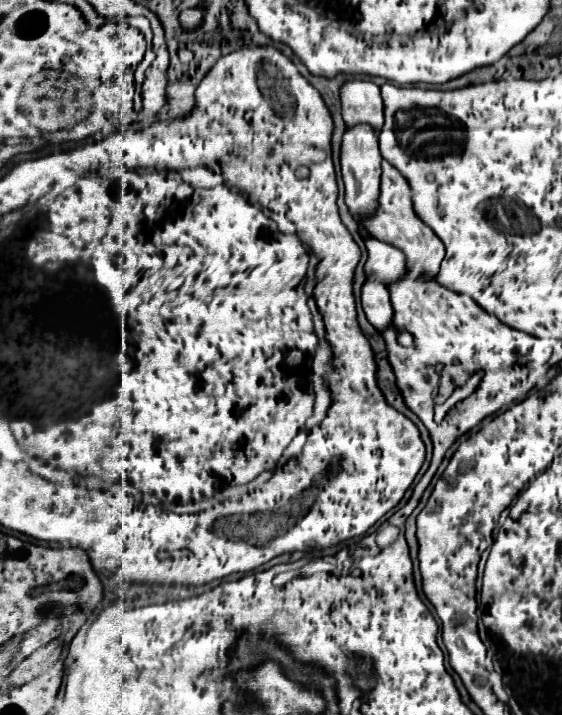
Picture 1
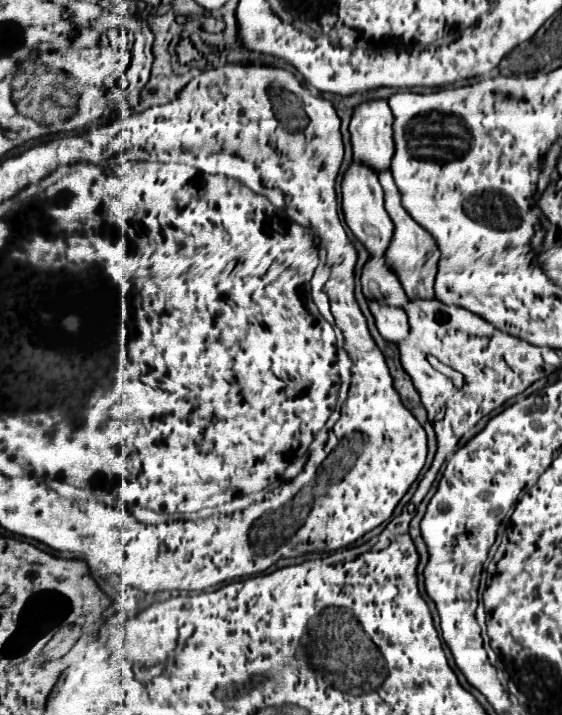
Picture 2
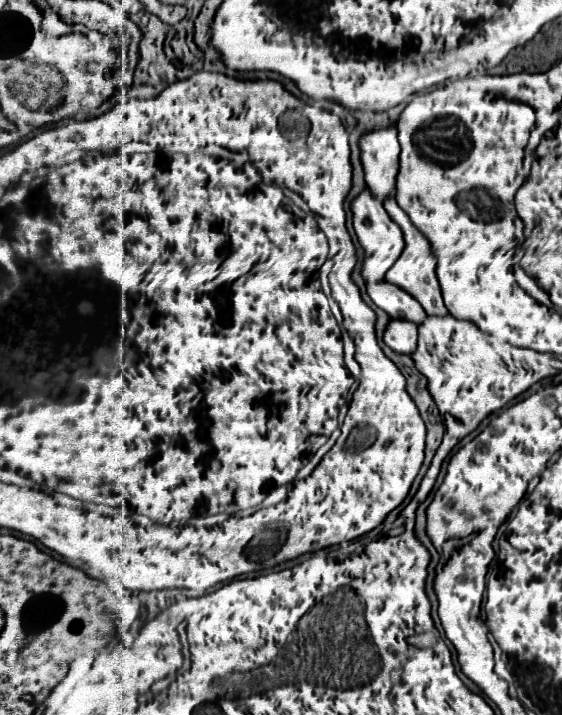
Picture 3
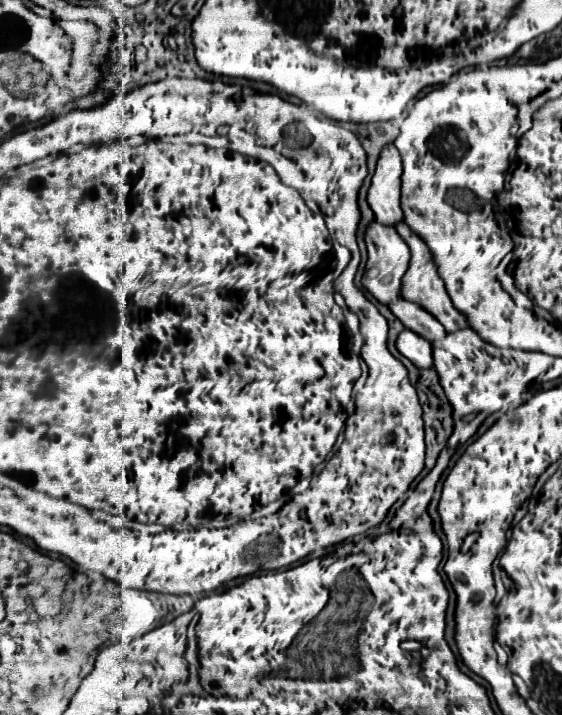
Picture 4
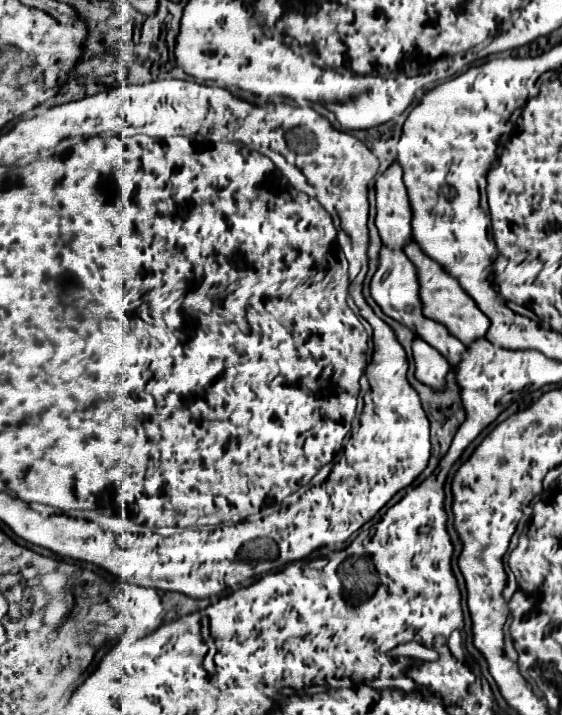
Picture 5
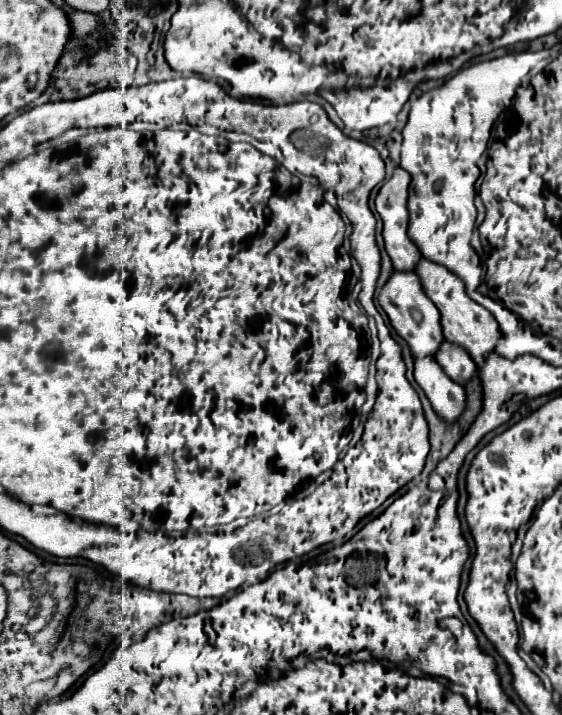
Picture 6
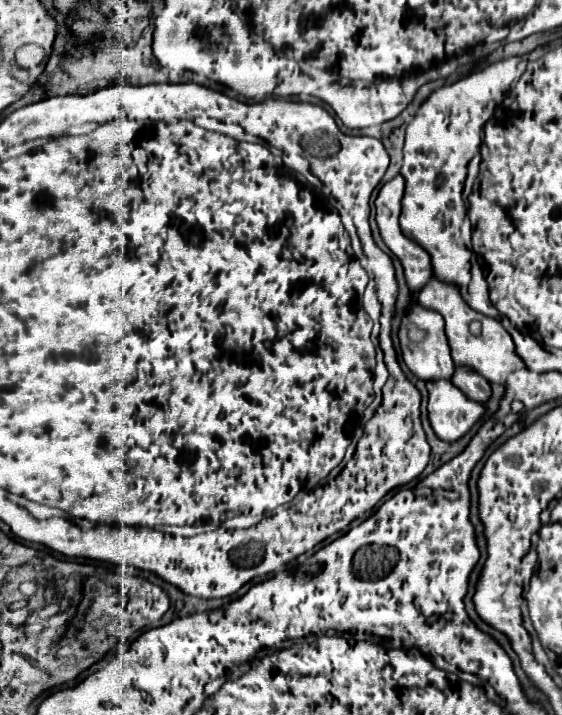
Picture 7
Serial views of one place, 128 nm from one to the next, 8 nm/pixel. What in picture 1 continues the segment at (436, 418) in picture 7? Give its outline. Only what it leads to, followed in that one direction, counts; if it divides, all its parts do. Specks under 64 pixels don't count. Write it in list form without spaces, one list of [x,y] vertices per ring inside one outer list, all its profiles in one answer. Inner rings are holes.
[[[366,280],[362,286],[362,308],[374,328],[384,330],[392,326],[392,304],[388,298],[388,288],[384,284]]]

